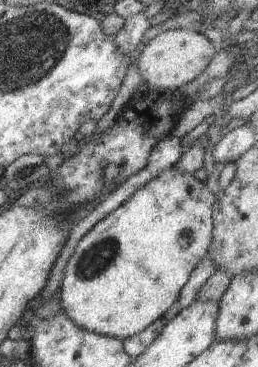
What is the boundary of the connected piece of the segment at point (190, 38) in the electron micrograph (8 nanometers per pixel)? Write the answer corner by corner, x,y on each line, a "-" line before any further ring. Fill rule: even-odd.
171,29
148,42
137,60
138,72
149,86
158,86
161,90
179,90
205,72
214,54
214,44
202,32

